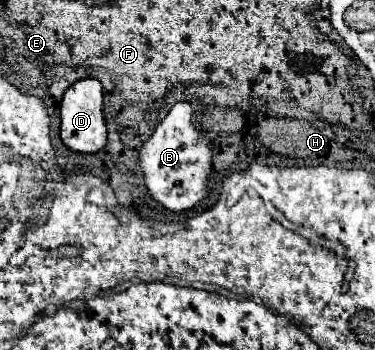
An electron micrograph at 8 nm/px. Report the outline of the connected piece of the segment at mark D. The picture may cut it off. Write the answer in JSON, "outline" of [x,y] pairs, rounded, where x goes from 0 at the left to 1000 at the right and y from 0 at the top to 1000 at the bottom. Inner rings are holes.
{"outline":[[[216,226],[189,243],[163,289],[163,403],[179,426],[205,437],[259,437],[280,420],[285,363],[275,346],[275,260],[259,226]]]}

